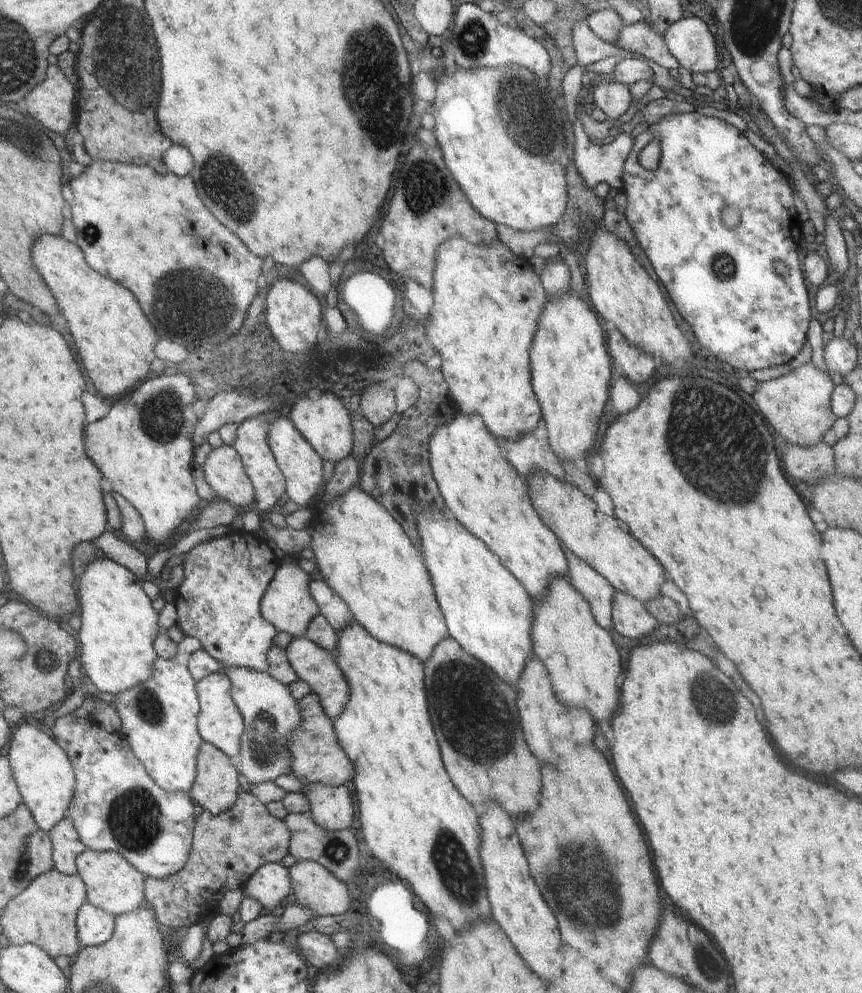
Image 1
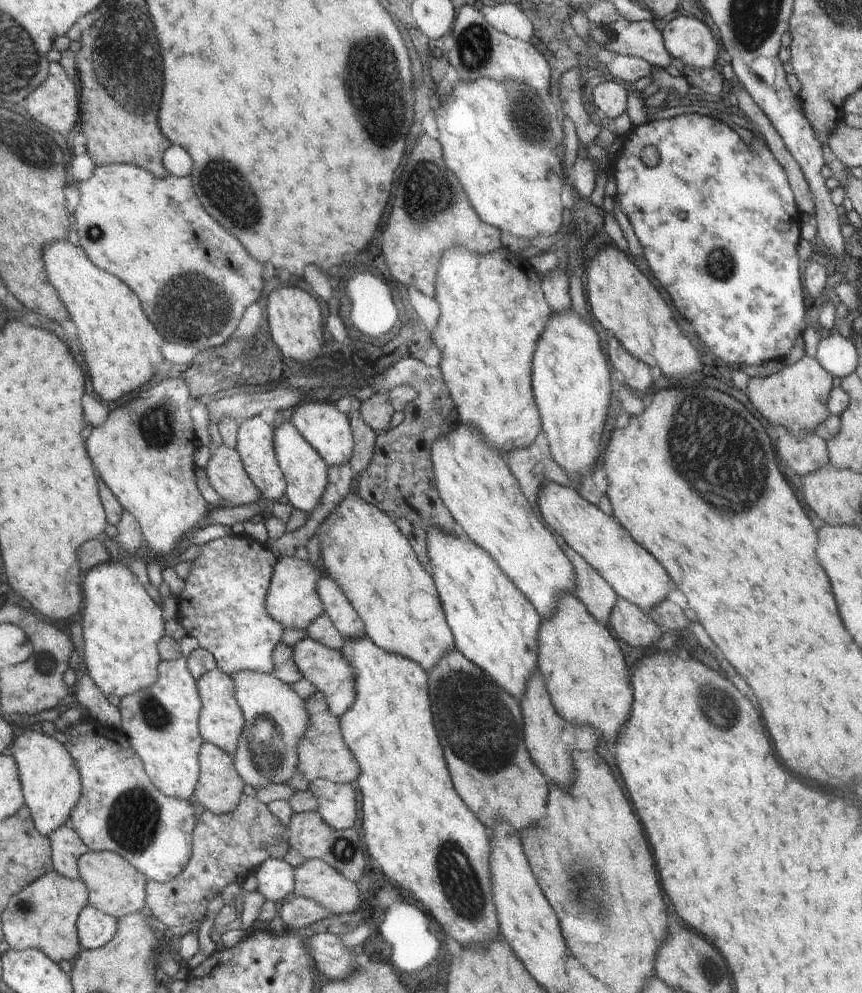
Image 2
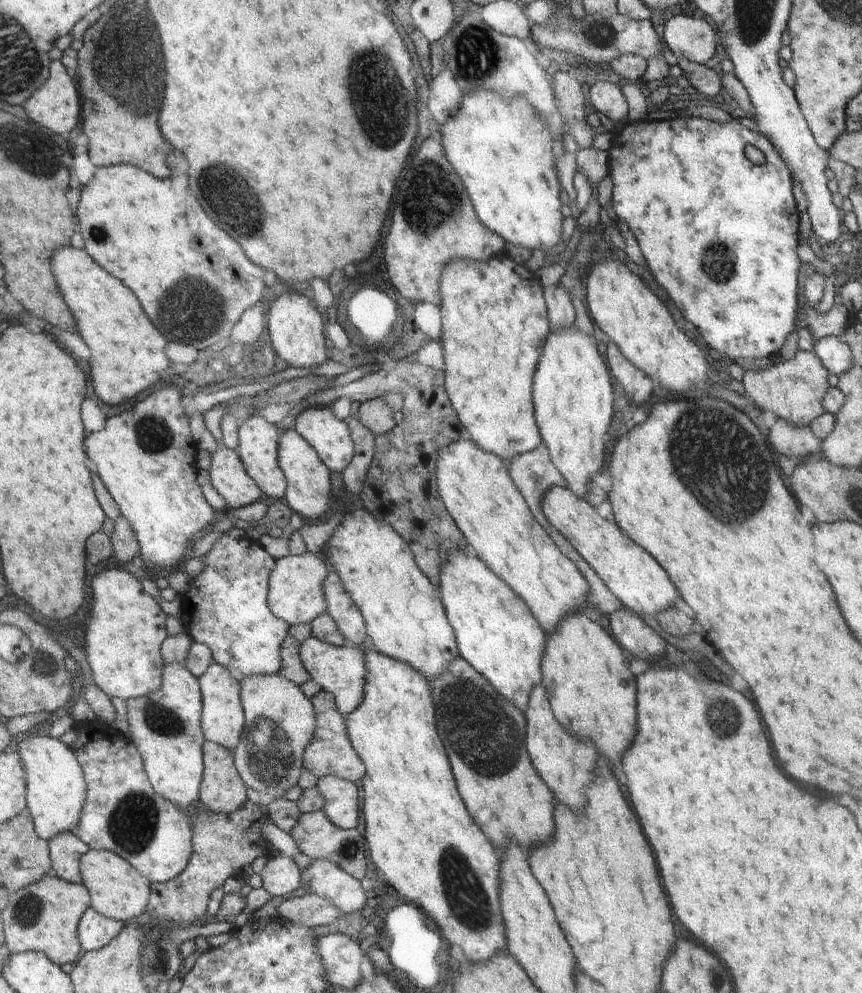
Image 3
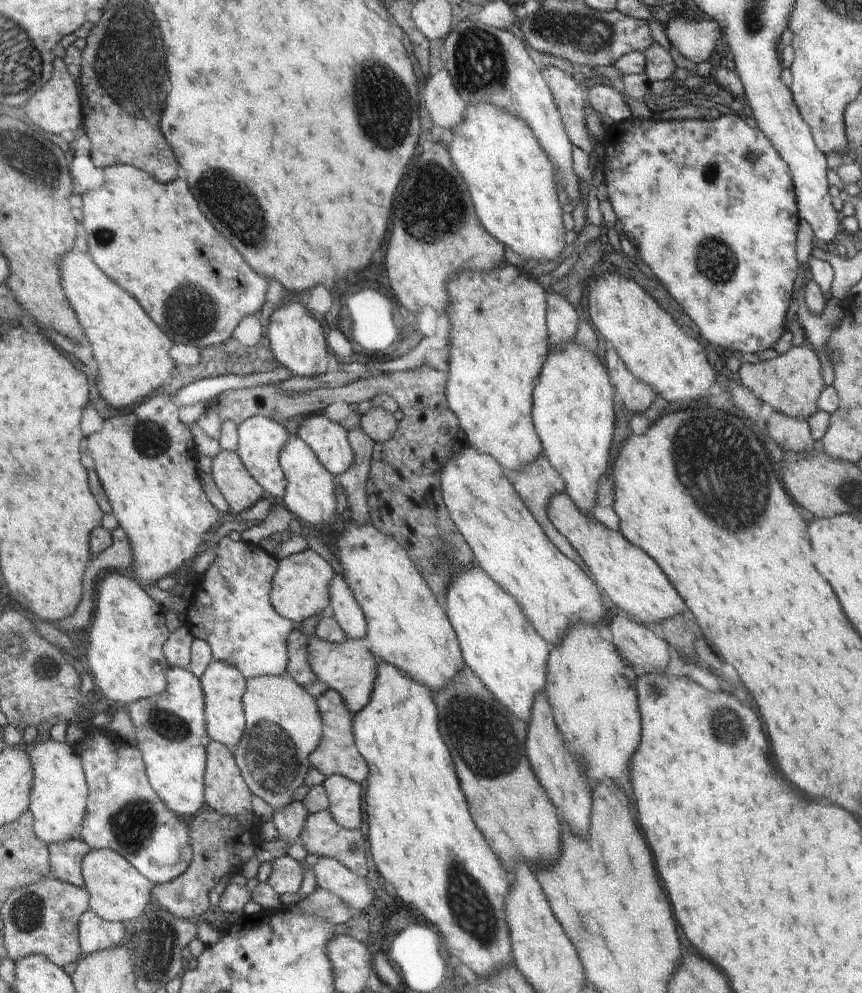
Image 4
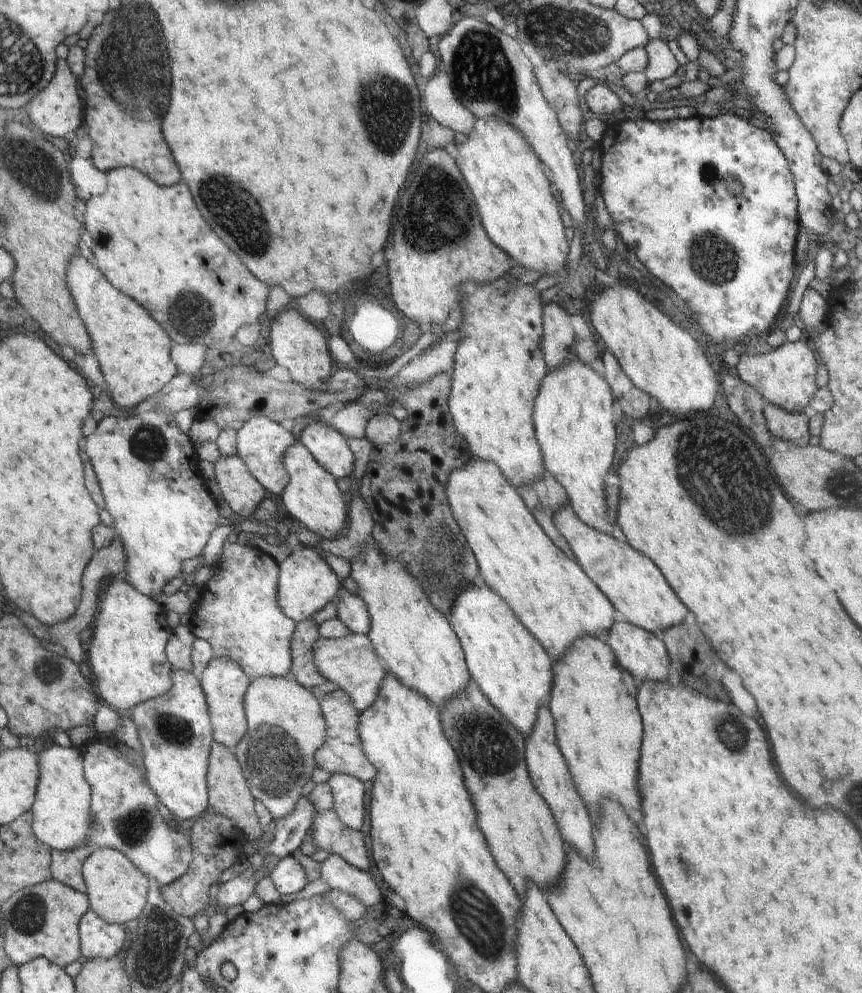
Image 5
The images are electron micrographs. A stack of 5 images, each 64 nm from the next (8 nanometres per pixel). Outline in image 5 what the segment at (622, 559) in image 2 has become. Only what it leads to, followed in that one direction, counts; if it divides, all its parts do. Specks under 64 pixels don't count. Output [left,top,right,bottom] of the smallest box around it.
[553,504,688,635]

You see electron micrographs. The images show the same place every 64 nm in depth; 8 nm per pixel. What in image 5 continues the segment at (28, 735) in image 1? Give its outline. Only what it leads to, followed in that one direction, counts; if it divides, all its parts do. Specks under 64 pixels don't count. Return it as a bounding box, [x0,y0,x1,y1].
[33,743,96,852]

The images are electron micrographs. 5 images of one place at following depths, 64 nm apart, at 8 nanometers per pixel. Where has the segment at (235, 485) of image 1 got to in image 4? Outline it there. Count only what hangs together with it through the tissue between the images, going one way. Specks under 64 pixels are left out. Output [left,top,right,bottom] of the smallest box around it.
[212,450,262,515]

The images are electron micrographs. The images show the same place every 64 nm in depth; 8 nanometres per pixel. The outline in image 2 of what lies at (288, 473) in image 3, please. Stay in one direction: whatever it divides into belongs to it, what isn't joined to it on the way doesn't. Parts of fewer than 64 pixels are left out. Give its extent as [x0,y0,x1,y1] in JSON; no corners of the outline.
[274,421,328,514]

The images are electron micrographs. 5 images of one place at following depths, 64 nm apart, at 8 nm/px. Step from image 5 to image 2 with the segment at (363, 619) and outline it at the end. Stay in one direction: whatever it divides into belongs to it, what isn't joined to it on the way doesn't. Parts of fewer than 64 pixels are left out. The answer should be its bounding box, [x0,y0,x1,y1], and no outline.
[317,576,365,639]

